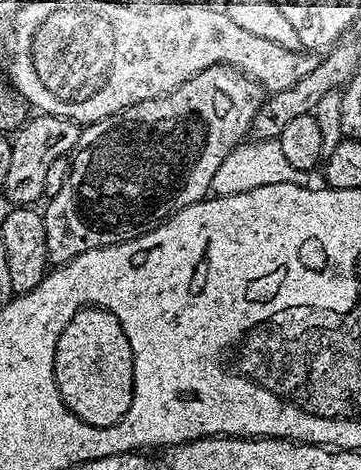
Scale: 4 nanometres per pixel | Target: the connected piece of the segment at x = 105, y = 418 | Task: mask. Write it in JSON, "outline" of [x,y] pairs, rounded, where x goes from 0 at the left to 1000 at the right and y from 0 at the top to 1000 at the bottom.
{"outline":[[[227,653],[183,687],[172,713],[161,713],[161,738],[150,747],[150,806],[172,857],[222,896],[249,909],[316,909],[360,874],[371,832],[371,747],[360,747],[355,709],[338,704],[338,687],[302,657]]]}

